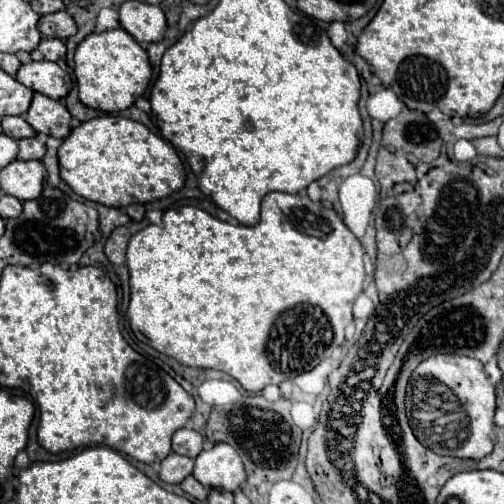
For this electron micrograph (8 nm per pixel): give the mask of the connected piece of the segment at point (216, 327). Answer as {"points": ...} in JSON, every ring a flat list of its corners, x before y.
{"points":[[269,192,263,198,263,218,255,226,221,222,195,206,183,206,181,210,167,210,163,214,161,226,149,224,145,230,131,236,127,246,130,282,130,302,127,310,129,324,135,337,151,348,155,348,157,352,167,354,185,366,213,368,213,370,227,372,247,392,261,392,267,384,281,384,283,380,291,380,291,376,311,370,325,358,327,352,333,352,333,348,345,342,345,328,353,322,353,302,361,294,365,282,363,254,365,250,361,242,343,224,343,220,335,214,335,210,325,208,321,202,313,202,307,194]]}

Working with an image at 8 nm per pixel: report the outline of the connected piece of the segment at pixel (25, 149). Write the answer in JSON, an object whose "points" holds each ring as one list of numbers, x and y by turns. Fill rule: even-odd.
{"points":[[23,138,19,140,19,160,41,160,45,154,45,144,41,144,37,138]]}

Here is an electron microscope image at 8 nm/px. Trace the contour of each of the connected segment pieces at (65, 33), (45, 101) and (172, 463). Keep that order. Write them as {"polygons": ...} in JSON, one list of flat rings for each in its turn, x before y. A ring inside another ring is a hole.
{"polygons":[[[63,10,63,12,53,12,53,14,47,14,47,16,41,16,39,22,51,22,55,24,55,36,59,40,65,40,69,36,73,36,77,32,75,28,75,20]],[[39,92,33,96,31,108,23,118,35,128,35,132,43,132,53,138,67,138,71,132,69,110,61,102,51,100]],[[171,452,159,468,159,478,167,484,181,484,193,472,193,460]]]}

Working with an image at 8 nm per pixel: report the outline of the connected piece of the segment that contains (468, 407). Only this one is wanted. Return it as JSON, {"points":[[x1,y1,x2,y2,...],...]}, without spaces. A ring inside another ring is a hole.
{"points":[[439,354,423,360,407,386,407,416,417,440,441,456,481,460,495,444,495,386,475,358]]}

